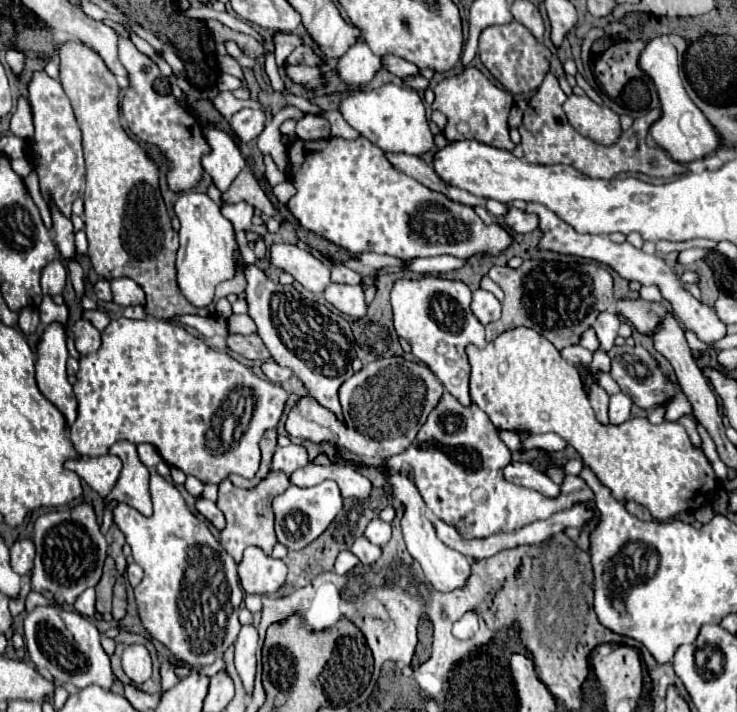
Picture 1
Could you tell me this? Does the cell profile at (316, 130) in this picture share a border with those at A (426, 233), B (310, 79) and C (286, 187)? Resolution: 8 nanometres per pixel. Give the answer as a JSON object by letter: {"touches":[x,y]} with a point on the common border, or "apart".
{"A":{"touches":[312,140]},"B":"apart","C":"apart"}

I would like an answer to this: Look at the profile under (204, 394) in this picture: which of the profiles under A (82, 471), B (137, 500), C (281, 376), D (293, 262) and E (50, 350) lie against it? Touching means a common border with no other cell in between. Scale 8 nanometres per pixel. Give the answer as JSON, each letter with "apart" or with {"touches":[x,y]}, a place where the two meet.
{"A":{"touches":[93,455]},"B":{"touches":[119,441]},"C":{"touches":[271,381]},"D":"apart","E":{"touches":[77,406]}}

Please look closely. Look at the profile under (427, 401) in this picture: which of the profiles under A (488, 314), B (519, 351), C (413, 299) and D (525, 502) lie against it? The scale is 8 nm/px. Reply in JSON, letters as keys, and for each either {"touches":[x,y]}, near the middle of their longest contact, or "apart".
{"A":"apart","B":"apart","C":{"touches":[433,373]},"D":{"touches":[416,433]}}

